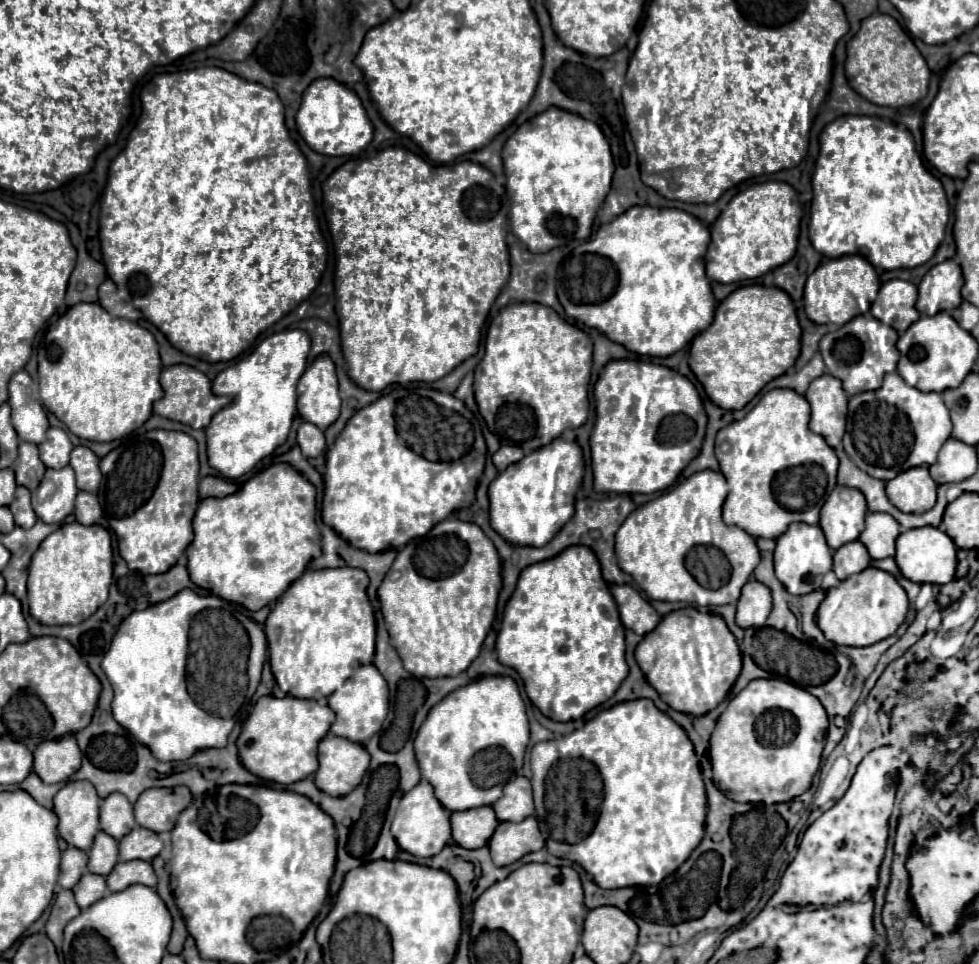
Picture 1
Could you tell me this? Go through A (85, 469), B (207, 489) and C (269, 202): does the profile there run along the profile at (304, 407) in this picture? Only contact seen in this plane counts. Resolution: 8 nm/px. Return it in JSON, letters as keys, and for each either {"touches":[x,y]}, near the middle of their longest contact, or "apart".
{"A":"apart","B":"apart","C":"apart"}

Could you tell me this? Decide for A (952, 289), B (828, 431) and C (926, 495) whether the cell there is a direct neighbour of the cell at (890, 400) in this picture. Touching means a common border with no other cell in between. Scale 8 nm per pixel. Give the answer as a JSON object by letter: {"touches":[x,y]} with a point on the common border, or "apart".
{"A":"apart","B":{"touches":[847,411]},"C":{"touches":[906,470]}}

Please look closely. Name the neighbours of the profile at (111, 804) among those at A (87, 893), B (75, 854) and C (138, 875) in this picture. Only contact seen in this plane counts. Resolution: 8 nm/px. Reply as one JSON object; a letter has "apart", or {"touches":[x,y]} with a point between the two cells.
{"A":"apart","B":"apart","C":"apart"}

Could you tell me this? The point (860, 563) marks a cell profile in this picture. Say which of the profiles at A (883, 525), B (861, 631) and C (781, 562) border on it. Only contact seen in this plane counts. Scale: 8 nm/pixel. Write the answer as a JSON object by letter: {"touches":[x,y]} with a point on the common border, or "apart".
{"A":{"touches":[865,548]},"B":{"touches":[855,574]},"C":{"touches":[832,559]}}

